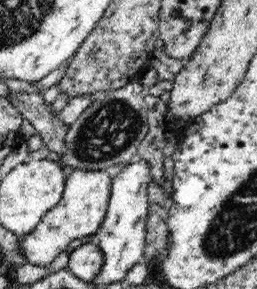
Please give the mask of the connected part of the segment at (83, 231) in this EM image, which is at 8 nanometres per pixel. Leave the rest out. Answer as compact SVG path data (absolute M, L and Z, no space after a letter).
M73 170L65 179L65 187L61 202L49 210L37 227L28 233L20 243L20 249L31 265L45 267L69 247L74 239L83 239L97 235L98 229L106 216L110 201L112 175L104 170Z

